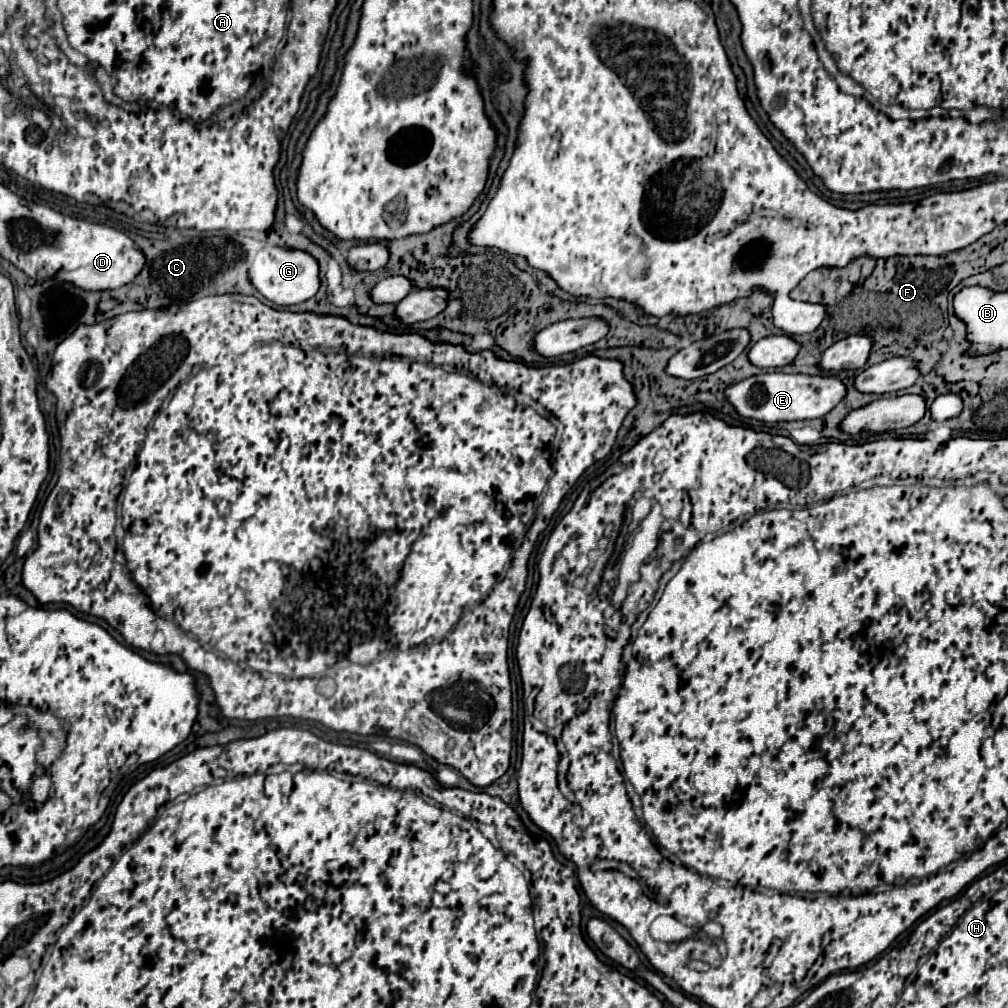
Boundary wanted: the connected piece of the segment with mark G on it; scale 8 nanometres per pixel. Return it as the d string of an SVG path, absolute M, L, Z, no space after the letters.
M266 245L254 259L250 271L248 271L252 285L270 301L276 305L296 305L310 297L314 297L320 289L320 267L318 261L302 251L302 249L290 249L290 247L278 247L278 245Z

